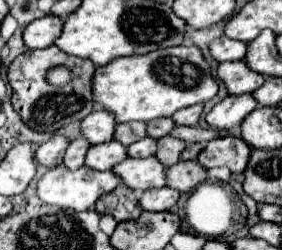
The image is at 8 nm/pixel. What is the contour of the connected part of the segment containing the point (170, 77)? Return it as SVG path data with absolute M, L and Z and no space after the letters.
M174 46L144 56L116 58L106 66L98 66L92 82L94 100L102 102L116 116L116 122L150 122L160 116L172 116L176 110L212 100L218 92L218 82L212 78L210 64L198 46Z

